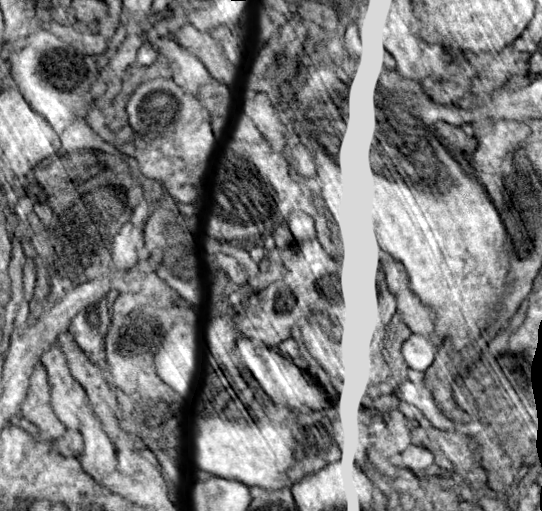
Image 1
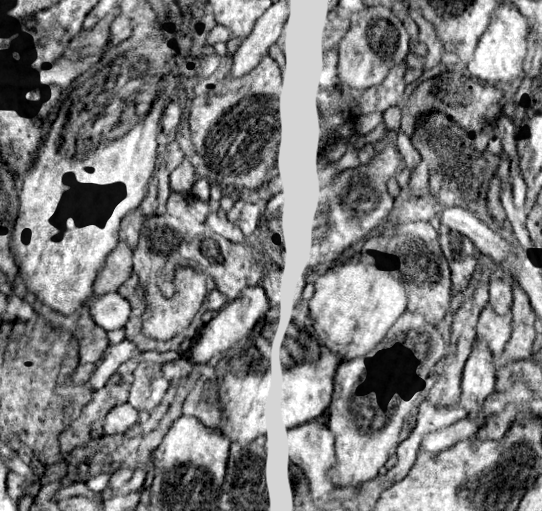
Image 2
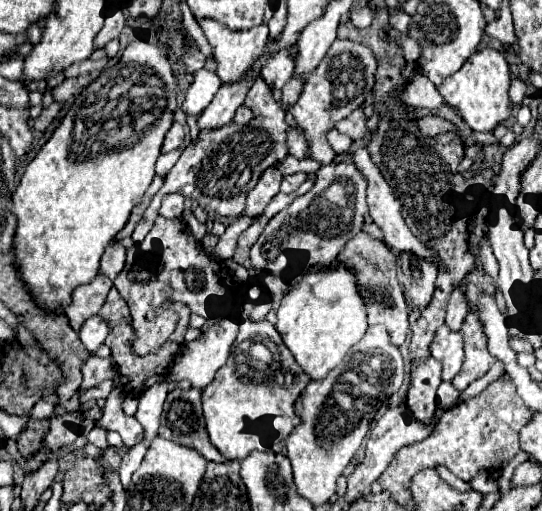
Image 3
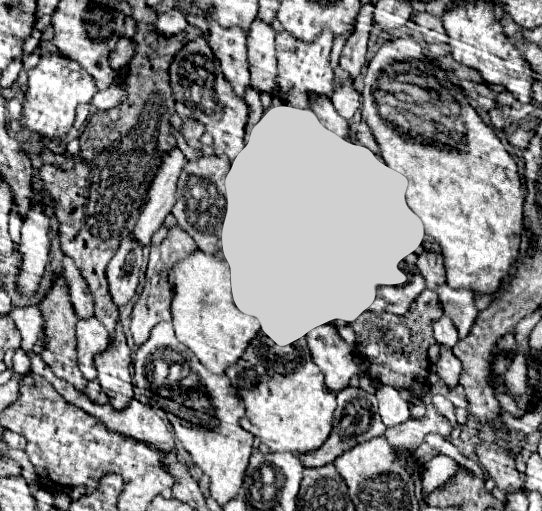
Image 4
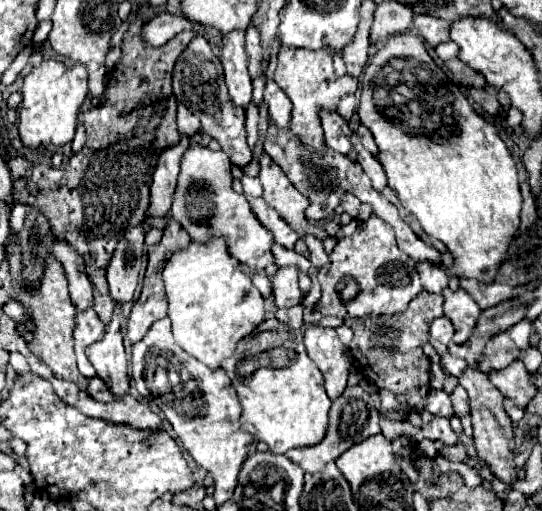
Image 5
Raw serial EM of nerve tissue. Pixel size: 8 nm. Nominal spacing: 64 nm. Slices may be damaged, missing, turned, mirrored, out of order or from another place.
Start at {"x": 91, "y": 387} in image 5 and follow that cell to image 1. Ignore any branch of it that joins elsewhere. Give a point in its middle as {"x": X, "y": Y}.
{"x": 70, "y": 447}

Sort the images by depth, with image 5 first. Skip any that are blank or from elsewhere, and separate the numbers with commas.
5, 4, 3, 1, 2

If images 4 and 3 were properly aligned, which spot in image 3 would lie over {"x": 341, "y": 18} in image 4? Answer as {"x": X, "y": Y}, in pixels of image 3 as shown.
{"x": 200, "y": 18}

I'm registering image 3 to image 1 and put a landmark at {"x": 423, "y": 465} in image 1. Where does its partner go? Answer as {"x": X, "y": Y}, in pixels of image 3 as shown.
{"x": 96, "y": 443}

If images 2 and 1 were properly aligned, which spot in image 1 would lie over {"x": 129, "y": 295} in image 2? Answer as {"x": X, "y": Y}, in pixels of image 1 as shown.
{"x": 401, "y": 337}

